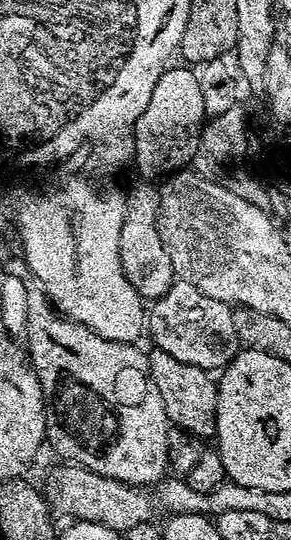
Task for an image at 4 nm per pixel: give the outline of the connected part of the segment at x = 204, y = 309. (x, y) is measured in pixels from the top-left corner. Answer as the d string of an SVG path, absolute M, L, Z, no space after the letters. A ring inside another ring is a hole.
M176 280L168 287L166 292L157 300L151 301L146 312L146 332L152 335L152 340L159 351L166 356L177 359L178 362L188 363L190 366L200 367L205 370L223 370L232 361L232 357L238 351L236 335L234 334L234 322L232 321L232 308L227 304L218 302L202 290L190 286L185 280Z

